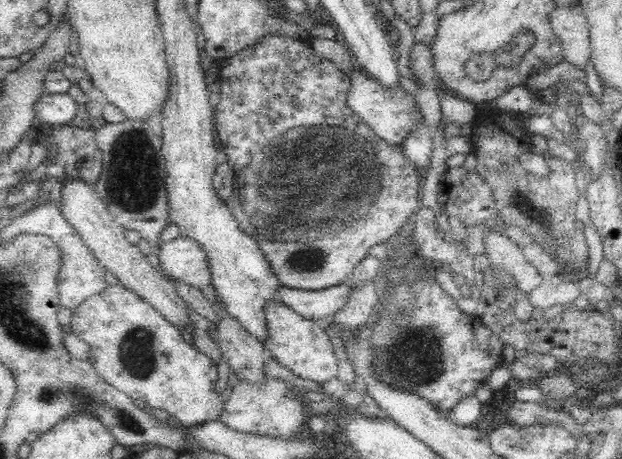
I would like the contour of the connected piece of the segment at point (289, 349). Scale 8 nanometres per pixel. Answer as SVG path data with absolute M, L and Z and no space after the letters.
M276 299L270 300L265 306L265 319L267 320L267 337L262 345L265 348L266 355L271 355L281 366L302 377L302 379L310 379L310 381L316 381L316 383L324 383L324 381L330 381L330 379L336 378L338 375L338 362L336 355L333 353L330 337L328 337L323 328L325 325L323 320L306 320L302 316L298 316L294 310L276 301Z

